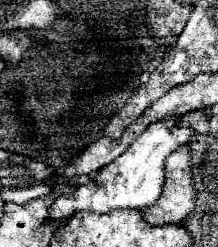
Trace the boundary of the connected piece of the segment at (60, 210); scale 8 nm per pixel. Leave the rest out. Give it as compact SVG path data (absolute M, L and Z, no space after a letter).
M167 117L167 119L151 123L147 131L139 135L123 155L119 155L115 161L111 161L107 167L99 171L95 179L97 187L81 185L75 191L69 191L57 197L55 203L49 207L49 221L73 217L79 211L111 213L115 209L133 209L133 207L153 205L163 193L167 157L173 151L177 151L181 145L187 145L193 135L197 135L197 131L189 127L177 127L177 117Z

